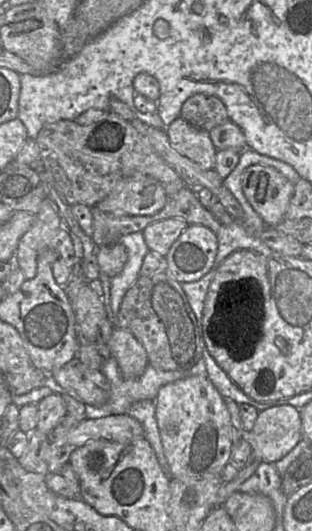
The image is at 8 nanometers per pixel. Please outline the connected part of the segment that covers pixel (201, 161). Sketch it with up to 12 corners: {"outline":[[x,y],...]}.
{"outline":[[181,117],[165,128],[180,154],[215,169],[208,131]]}

